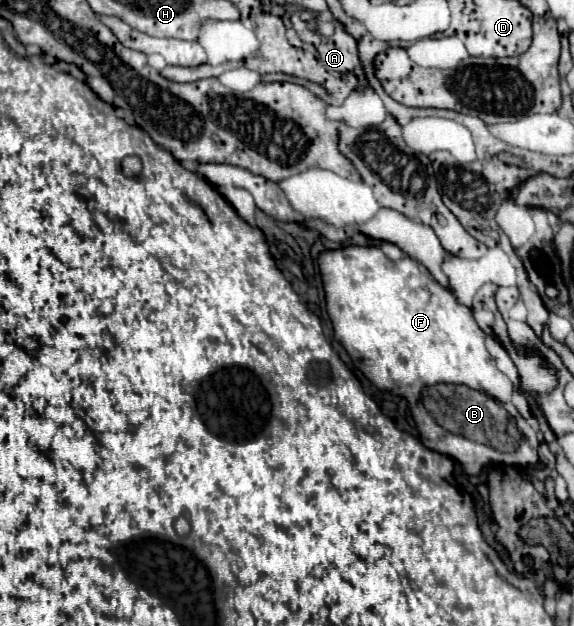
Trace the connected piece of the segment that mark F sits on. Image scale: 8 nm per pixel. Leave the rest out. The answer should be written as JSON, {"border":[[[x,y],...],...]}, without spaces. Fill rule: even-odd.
{"border":[[[369,238],[373,245],[342,246],[318,254],[318,268],[326,292],[326,310],[334,326],[334,338],[346,348],[354,366],[380,390],[404,396],[416,420],[420,440],[430,450],[436,450],[456,460],[464,474],[478,474],[490,462],[540,466],[536,456],[538,440],[534,430],[518,416],[518,430],[528,438],[530,446],[525,456],[525,441],[514,452],[500,452],[490,446],[472,442],[452,434],[426,418],[426,408],[420,402],[424,386],[432,384],[466,384],[472,390],[488,392],[494,400],[510,404],[514,384],[502,374],[484,346],[484,334],[478,328],[472,310],[458,304],[454,294],[442,288],[422,265],[408,258],[401,250],[394,252],[392,243]]]}

